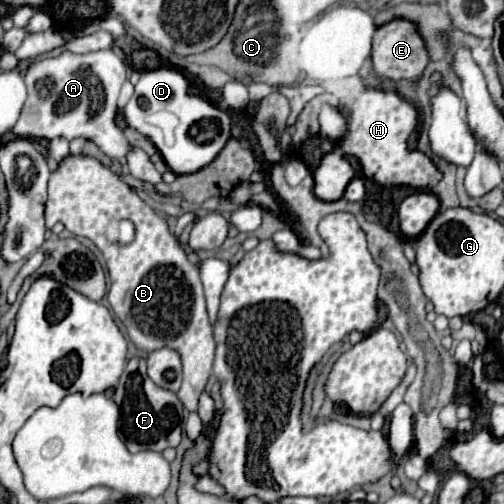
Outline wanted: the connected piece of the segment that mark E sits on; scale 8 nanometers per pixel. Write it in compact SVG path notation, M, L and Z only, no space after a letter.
M393 19L375 31L371 59L373 59L373 71L379 77L391 77L391 79L413 79L415 71L417 73L423 71L425 65L429 63L427 49L417 31L417 25L407 19Z

